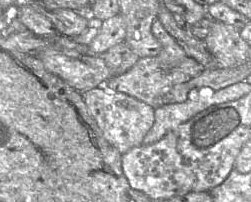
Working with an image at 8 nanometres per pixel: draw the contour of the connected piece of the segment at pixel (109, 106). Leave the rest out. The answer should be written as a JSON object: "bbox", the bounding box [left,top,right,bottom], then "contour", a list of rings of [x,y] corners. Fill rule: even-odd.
{"bbox":[82,86,155,154],"contour":[[[100,86],[84,92],[82,97],[105,140],[121,154],[141,145],[153,126],[155,108],[132,96],[121,92],[110,92]]]}

